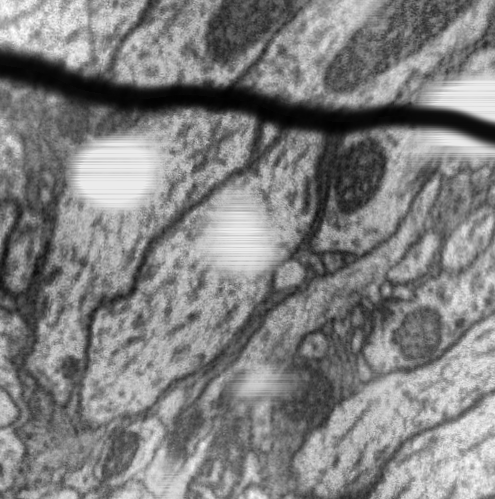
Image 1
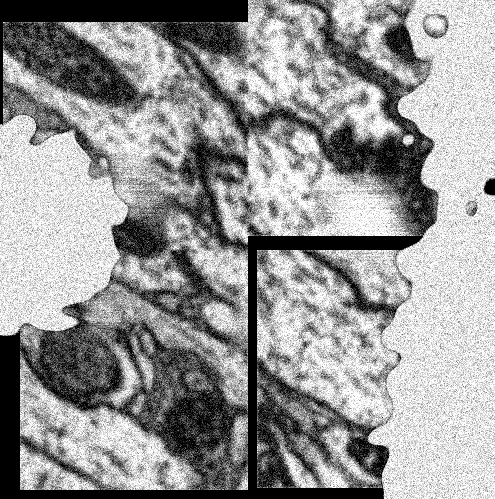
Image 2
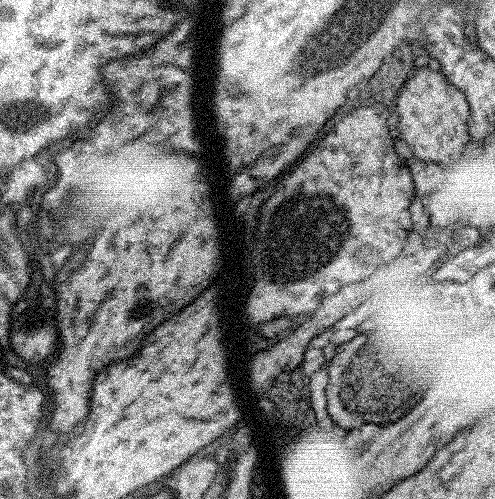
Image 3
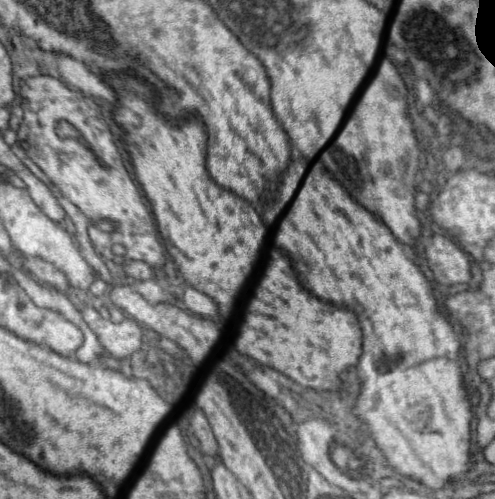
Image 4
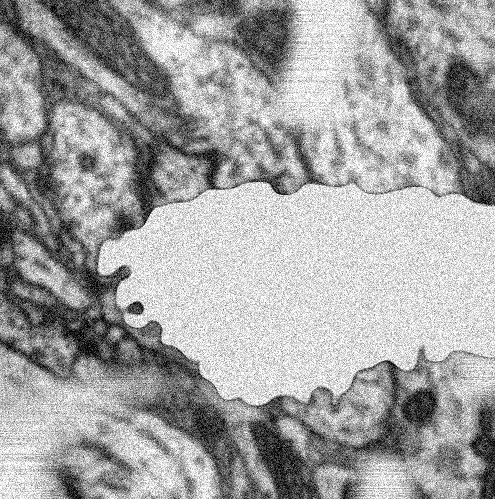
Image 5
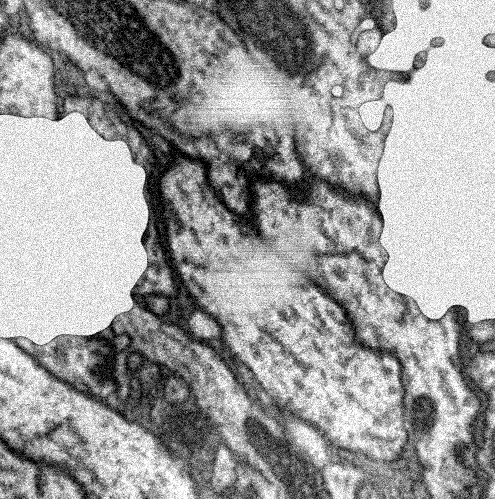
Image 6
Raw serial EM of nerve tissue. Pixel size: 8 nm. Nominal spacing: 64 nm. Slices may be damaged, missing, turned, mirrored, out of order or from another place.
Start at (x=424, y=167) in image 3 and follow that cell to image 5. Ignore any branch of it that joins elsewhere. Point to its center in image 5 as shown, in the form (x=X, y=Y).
(x=30, y=157)

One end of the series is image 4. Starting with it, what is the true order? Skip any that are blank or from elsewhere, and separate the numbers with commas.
4, 5, 6, 1, 2, 3

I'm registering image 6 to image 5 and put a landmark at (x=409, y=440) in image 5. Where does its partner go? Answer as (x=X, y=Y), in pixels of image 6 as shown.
(x=415, y=449)

